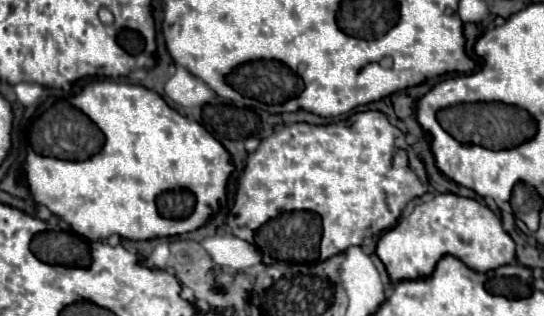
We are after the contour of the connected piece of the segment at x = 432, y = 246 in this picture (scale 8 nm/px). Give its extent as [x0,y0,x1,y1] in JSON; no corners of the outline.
[376,194,516,282]

